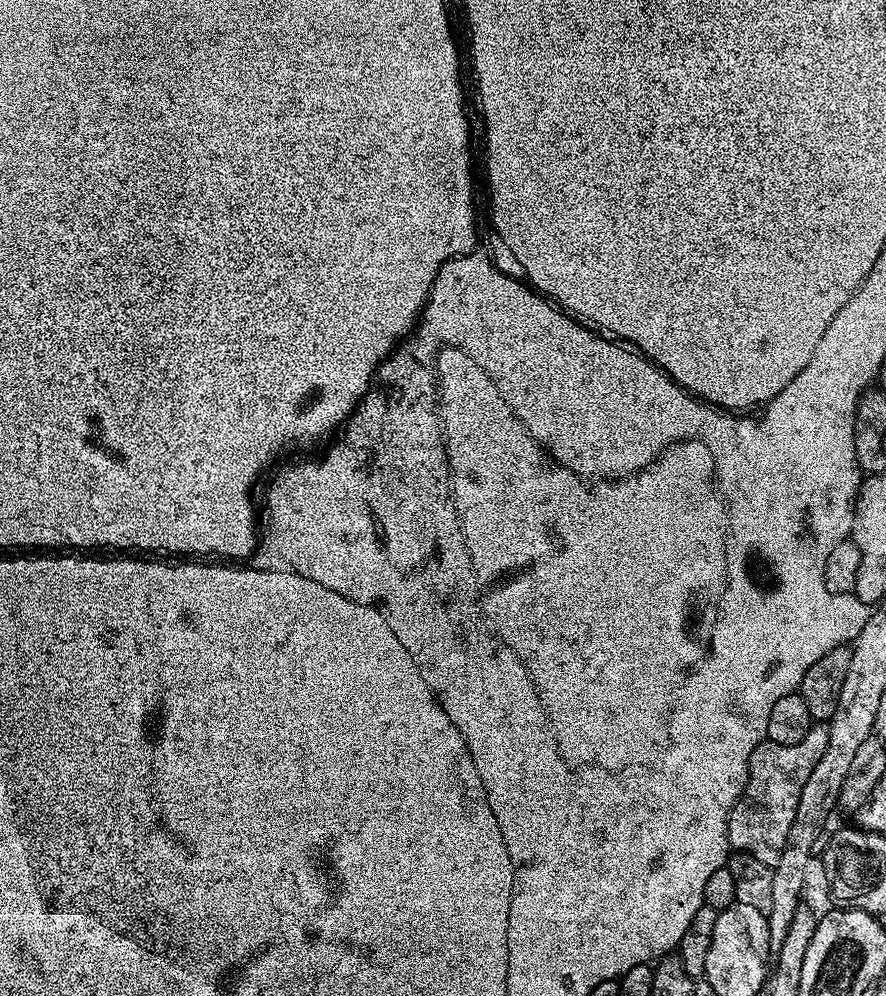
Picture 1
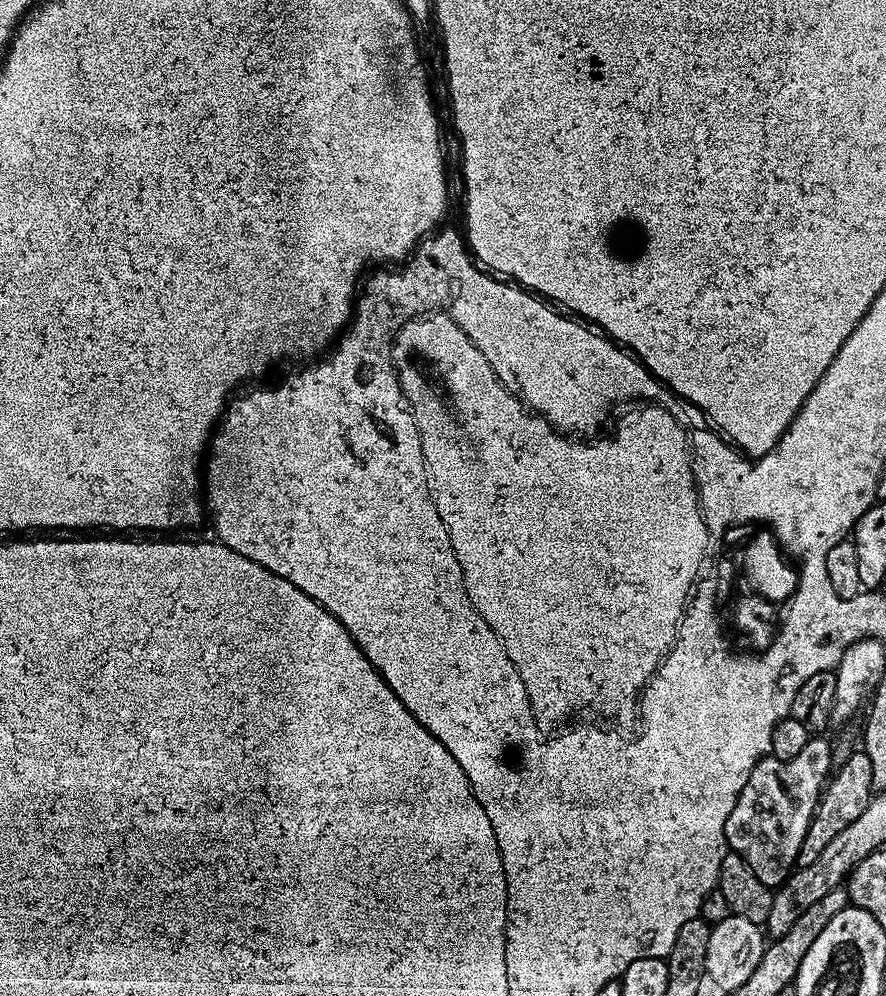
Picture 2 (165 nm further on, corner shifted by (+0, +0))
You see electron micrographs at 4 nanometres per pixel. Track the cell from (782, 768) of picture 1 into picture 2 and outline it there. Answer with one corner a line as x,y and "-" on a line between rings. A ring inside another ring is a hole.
809,738
804,747
795,758
789,760
780,760
778,757
771,754
764,757
763,760
758,761
754,766
754,770
750,774
750,778
746,782
746,786
742,786
742,794
738,794
738,802
734,802
734,810
730,810
730,818
726,818
726,826
724,827
724,842
731,851
737,852
741,858
746,862
746,866
750,866
750,870
754,870
755,876
764,883
767,888
773,890
780,887
789,876
792,875
794,869
797,867
796,859
800,853
802,842
808,833
808,827
812,821
812,815
816,812
816,806
820,802
820,794
825,787
826,781
829,779
830,773
834,768
834,760
832,764
832,748
824,740
816,740
816,738

